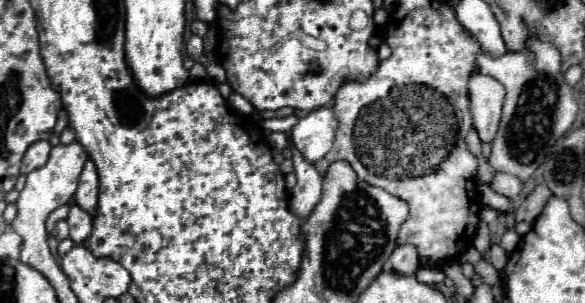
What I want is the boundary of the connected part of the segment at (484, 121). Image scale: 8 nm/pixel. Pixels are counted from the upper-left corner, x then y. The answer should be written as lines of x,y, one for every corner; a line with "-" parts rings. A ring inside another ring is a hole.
476,67
468,81
468,93
474,129
478,131
480,141
492,141
500,125
506,91
494,77
480,73
480,69

